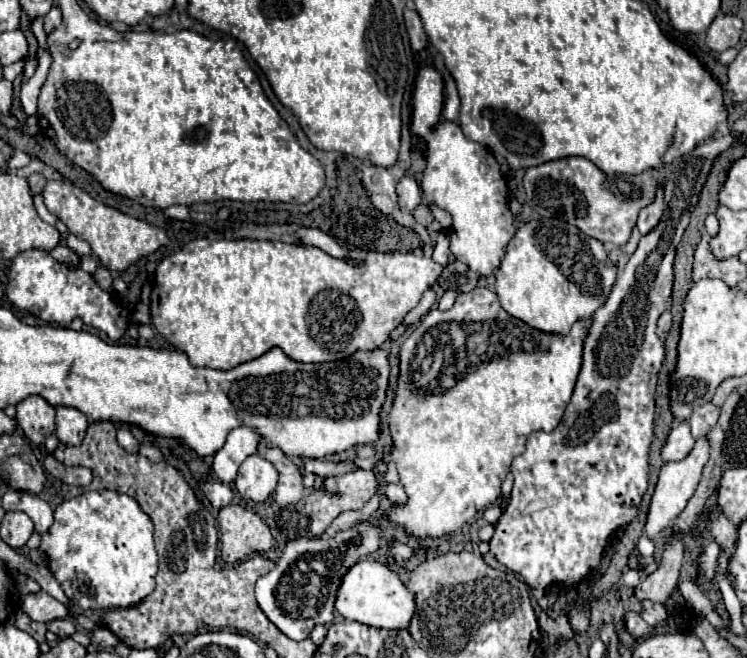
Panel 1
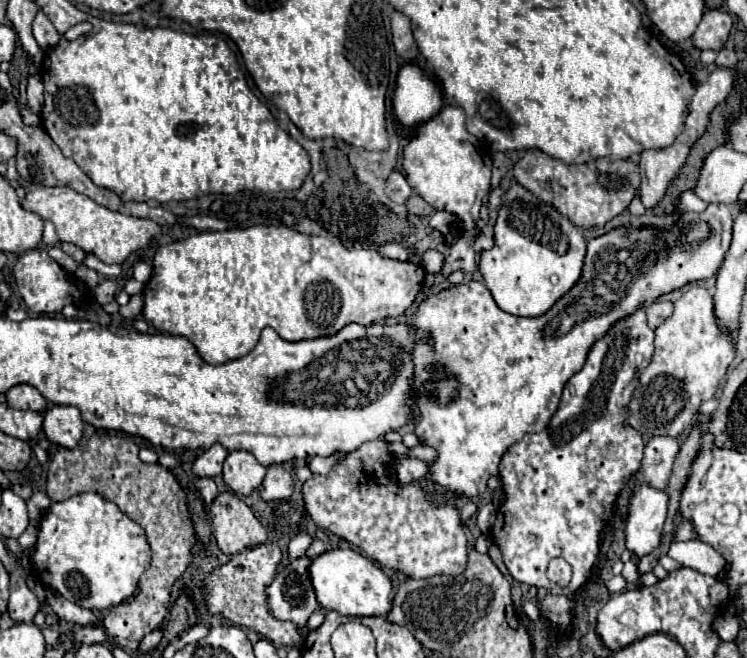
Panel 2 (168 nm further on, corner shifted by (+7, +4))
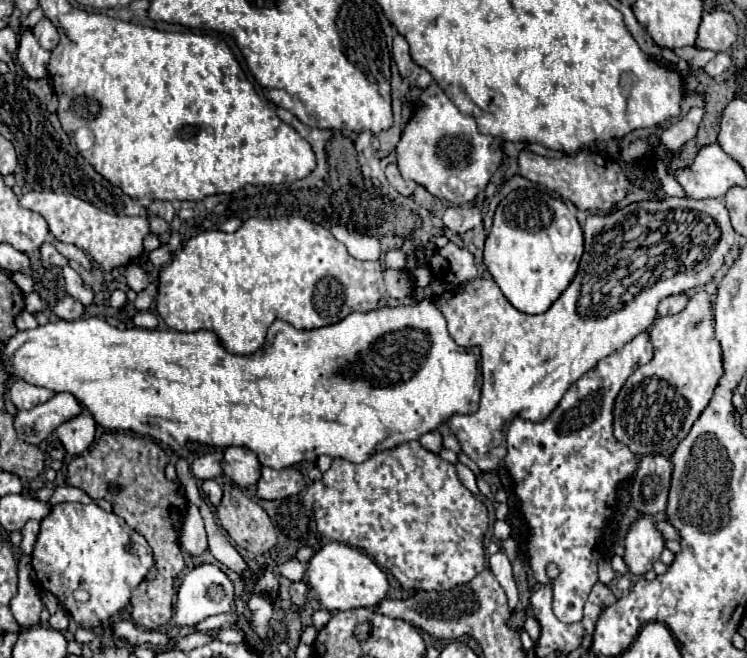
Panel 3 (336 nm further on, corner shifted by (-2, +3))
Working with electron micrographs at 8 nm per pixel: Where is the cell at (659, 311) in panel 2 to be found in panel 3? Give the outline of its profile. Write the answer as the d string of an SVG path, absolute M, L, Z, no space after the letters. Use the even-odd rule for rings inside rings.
M676 294L676 296L668 296L660 302L658 306L658 316L672 316L672 314L678 314L680 310L684 310L688 298L684 294Z

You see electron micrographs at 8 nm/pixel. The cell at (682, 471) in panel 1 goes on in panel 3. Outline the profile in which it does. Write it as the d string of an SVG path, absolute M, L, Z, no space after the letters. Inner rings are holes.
M640 516L628 530L624 538L626 556L624 562L634 576L642 576L652 570L654 562L660 560L664 550L664 536L656 526L654 518Z

